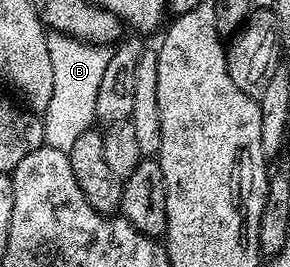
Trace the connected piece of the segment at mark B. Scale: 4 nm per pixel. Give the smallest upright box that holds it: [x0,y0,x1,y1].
[42,33,112,153]

